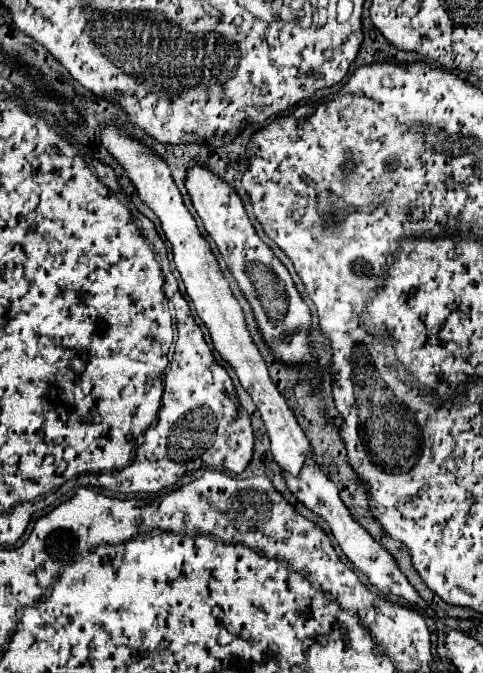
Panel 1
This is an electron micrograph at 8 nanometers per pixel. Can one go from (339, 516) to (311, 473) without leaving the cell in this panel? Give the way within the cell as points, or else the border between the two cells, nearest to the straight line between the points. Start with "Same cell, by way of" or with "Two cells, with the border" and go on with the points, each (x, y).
Same cell, by way of (325, 495)

